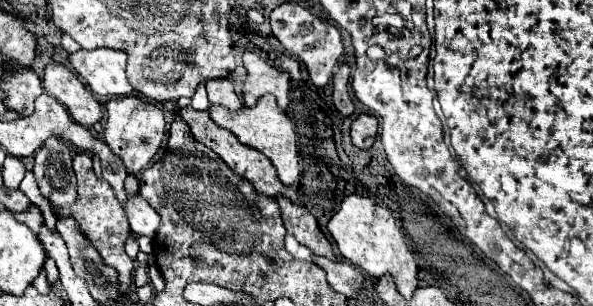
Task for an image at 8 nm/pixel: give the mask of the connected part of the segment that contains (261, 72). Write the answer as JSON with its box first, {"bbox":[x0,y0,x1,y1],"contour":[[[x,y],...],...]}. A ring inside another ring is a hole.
{"bbox":[242,51,290,109],"contour":[[[252,51],[244,53],[244,67],[248,71],[248,77],[242,87],[242,93],[244,93],[244,101],[248,107],[254,107],[262,95],[272,93],[278,99],[278,105],[282,109],[288,109],[290,77],[286,73],[274,69],[266,59],[258,57]]]}

